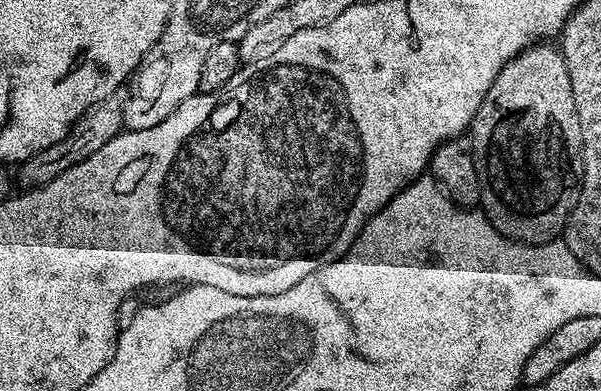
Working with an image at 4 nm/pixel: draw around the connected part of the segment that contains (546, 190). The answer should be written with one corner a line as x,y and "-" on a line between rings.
528,50
519,52
509,63
497,74
493,80
493,86
485,94
481,106
477,110
474,121
469,129
469,135
473,141
475,153
475,164
479,168
479,180
483,184
483,195
481,197
481,208
487,217
487,221
496,228
507,240
513,240
516,244
549,244
561,228
568,227
571,211
575,208
575,201
579,199
581,187
581,173
583,170
583,131
577,118
577,110
573,102
573,86
569,82
569,70
565,66
565,58
562,51
535,52
539,50

